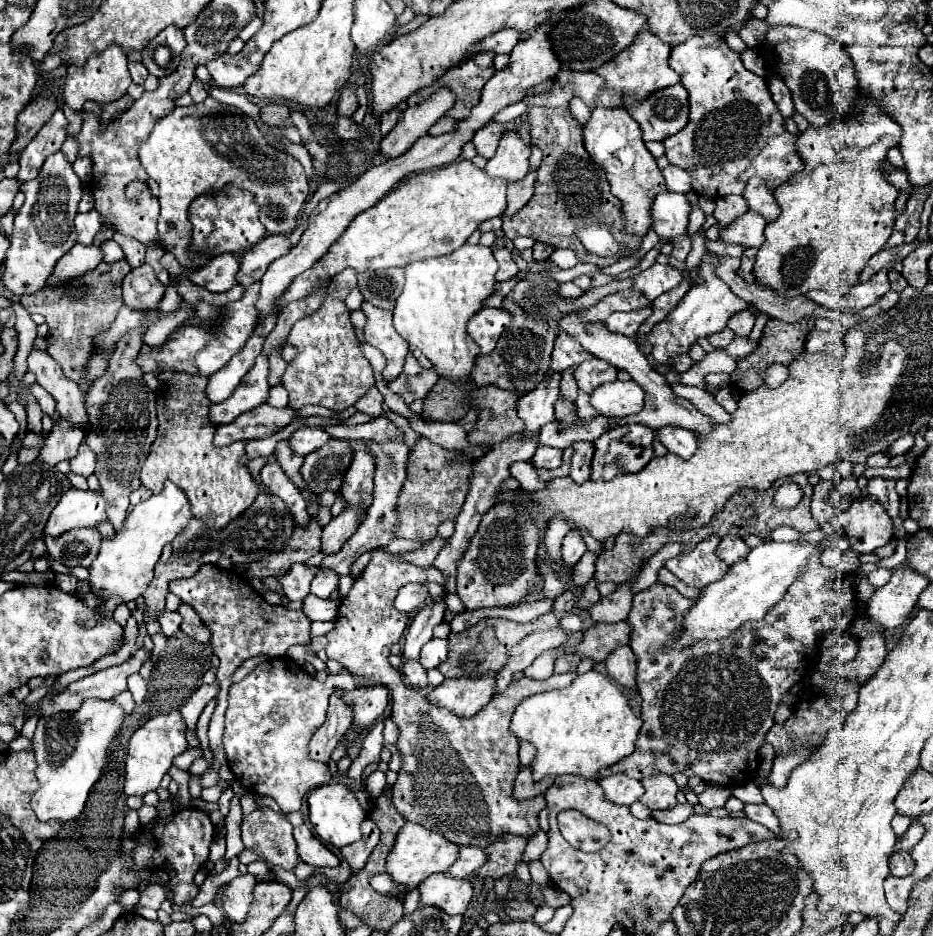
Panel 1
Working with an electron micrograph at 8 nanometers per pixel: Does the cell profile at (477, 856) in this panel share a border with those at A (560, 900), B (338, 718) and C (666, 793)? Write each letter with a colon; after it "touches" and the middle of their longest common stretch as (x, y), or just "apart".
A: apart
B: apart
C: apart

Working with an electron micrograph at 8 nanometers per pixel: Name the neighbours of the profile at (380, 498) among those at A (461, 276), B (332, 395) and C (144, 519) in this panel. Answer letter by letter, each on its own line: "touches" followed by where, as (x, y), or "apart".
A: apart
B: apart
C: apart

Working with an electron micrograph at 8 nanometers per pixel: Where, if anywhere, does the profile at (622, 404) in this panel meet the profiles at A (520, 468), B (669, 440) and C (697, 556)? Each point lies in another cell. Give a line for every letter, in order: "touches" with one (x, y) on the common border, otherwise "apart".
A: apart
B: apart
C: apart

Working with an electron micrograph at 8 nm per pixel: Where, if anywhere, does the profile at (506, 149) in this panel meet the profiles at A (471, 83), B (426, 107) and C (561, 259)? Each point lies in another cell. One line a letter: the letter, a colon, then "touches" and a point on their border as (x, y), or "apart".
A: apart
B: apart
C: apart

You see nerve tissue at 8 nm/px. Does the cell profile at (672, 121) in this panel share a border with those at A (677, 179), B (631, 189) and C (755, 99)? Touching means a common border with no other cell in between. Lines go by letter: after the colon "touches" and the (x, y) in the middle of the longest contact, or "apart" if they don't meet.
A: apart
B: touches (636, 122)
C: touches (688, 112)

